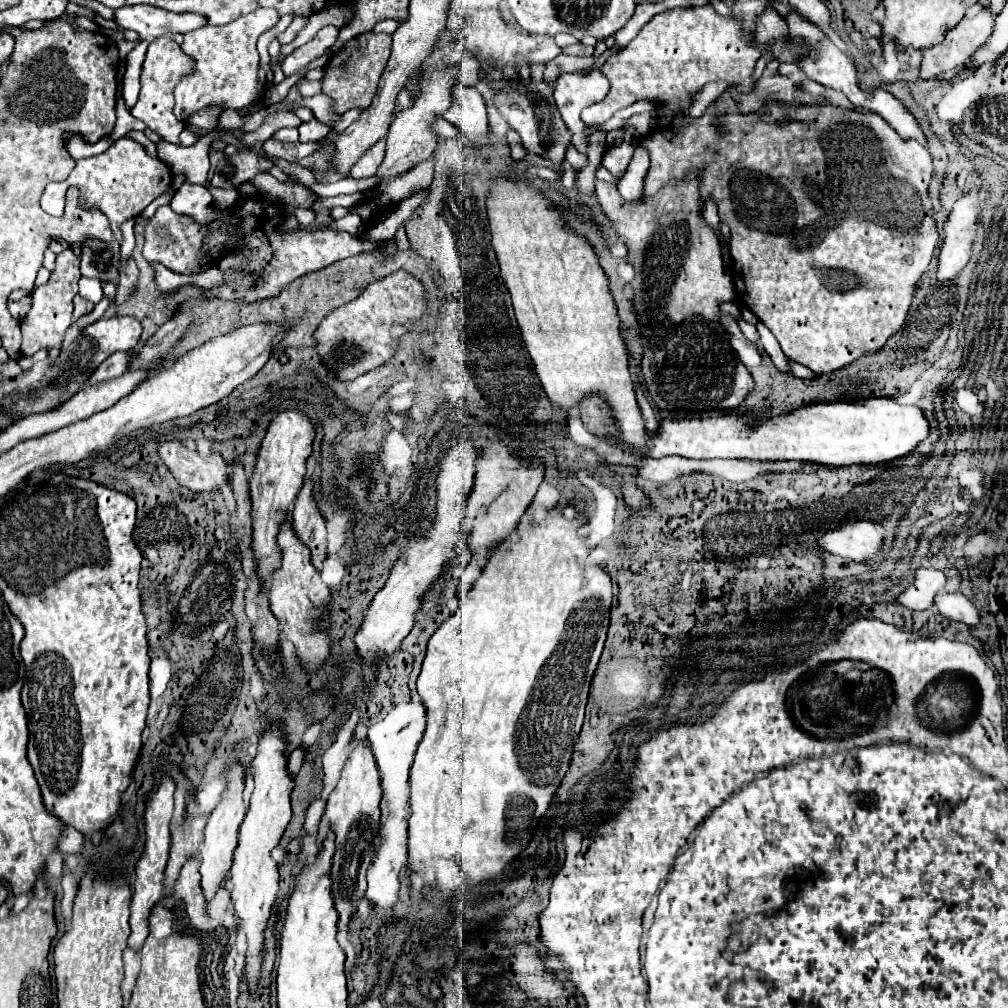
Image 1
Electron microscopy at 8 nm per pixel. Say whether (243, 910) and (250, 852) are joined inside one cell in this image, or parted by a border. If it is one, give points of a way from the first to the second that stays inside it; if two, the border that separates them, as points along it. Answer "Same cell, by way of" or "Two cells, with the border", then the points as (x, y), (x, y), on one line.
Same cell, by way of (247, 880)

